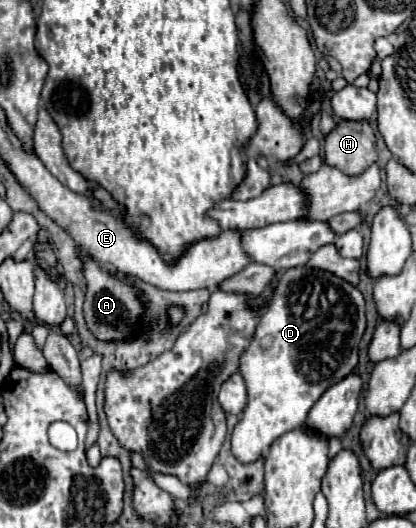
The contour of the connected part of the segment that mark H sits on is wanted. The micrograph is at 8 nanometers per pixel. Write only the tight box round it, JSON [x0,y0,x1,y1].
[324,121,376,175]

